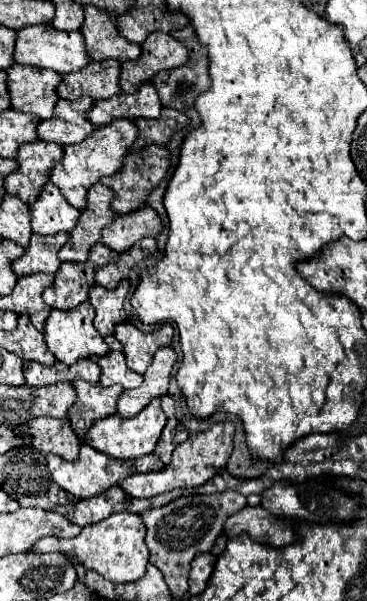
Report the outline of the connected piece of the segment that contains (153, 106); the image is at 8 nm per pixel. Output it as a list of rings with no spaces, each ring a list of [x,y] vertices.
[[[144,83],[136,95],[114,95],[110,99],[96,101],[92,111],[88,113],[88,119],[94,125],[108,125],[114,119],[156,119],[160,117],[162,103],[158,99],[156,87],[152,83]]]

